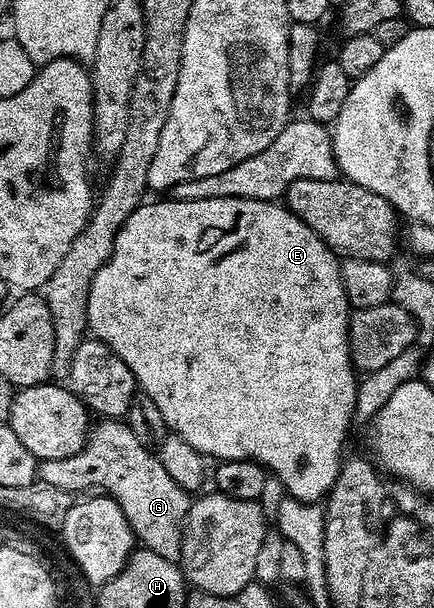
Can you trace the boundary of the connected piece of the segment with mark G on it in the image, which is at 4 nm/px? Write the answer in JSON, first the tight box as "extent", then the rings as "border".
{"extent":[38,418,192,561],"border":[[[103,418],[92,427],[87,444],[77,454],[40,463],[38,479],[72,494],[102,490],[118,502],[140,545],[161,558],[178,561],[183,555],[183,528],[192,497],[173,478],[152,449],[137,442],[133,430],[119,418]]]}

